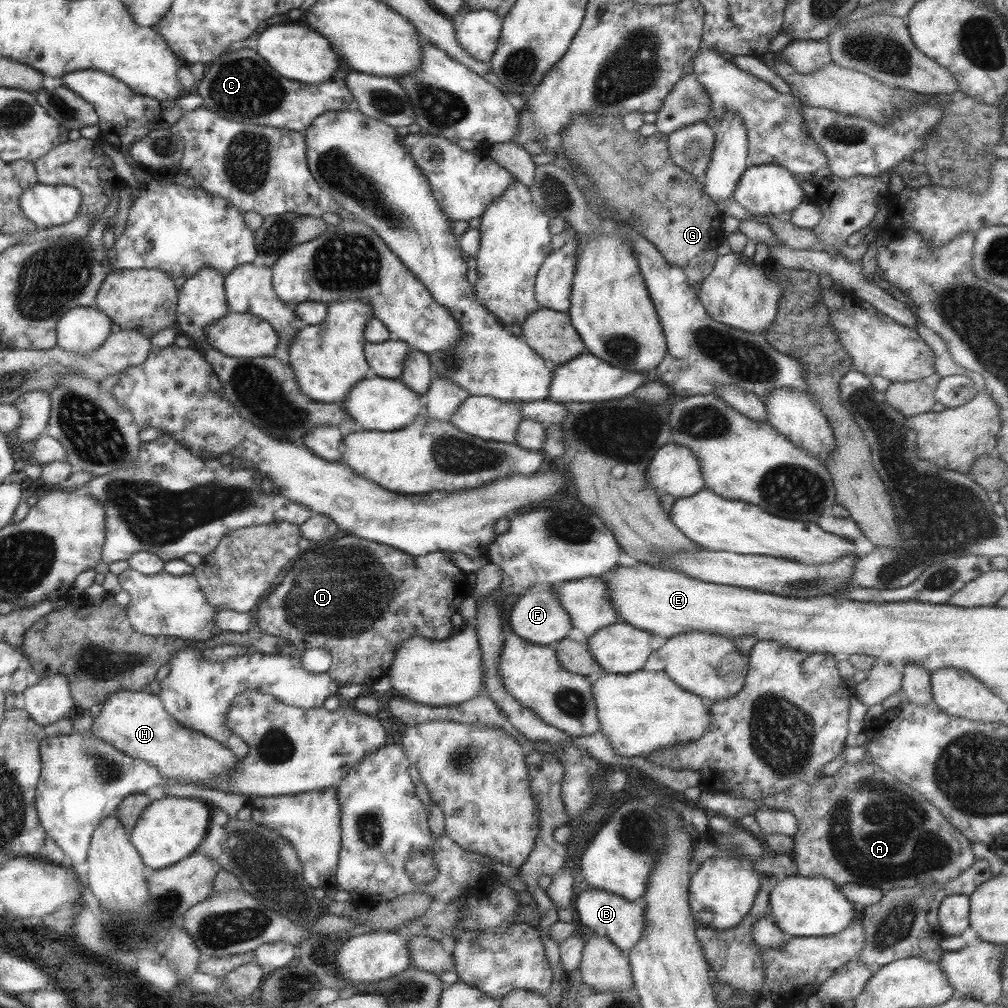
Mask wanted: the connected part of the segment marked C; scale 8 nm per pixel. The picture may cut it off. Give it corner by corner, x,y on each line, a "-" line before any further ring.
246,47
242,50
226,52
215,58
206,66
204,78
196,86
198,96
204,100
204,108
222,114
222,118
232,122
245,122
258,126
271,126
272,128
285,128
294,132
303,132
310,123
319,115
328,111
357,110
351,90
346,86
345,78
349,69
343,66
339,68
330,80
322,84
304,84
281,77
255,50

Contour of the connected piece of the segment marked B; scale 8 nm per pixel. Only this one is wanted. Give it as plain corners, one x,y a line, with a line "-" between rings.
590,886
575,895
576,910
580,916
580,922
588,926
594,935
609,938
620,950
628,954
631,948
640,940
644,930
644,907
642,904
626,900
617,894
605,890
598,890

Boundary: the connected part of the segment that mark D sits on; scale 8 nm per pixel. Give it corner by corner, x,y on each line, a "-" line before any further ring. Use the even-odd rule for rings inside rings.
346,536
314,544
310,578
306,570
300,572
292,568
290,572
284,572
254,609
254,625
264,634
278,636
296,648
326,649
332,659
327,673
336,685
372,686
386,675
397,646
408,637
413,634
429,639
450,637
453,634
450,618
456,614
460,602
469,597
469,589
467,573
456,566
448,551
412,556
393,546

